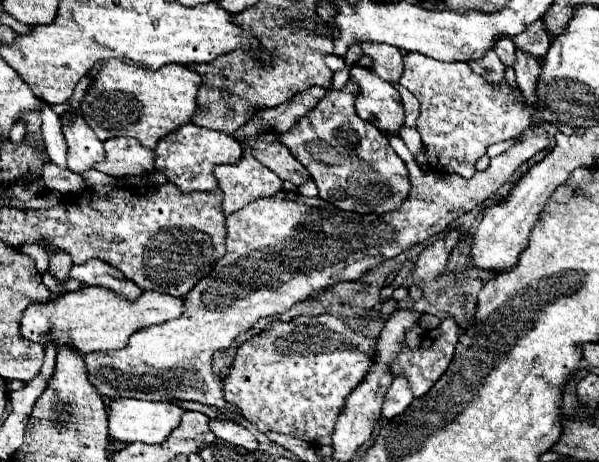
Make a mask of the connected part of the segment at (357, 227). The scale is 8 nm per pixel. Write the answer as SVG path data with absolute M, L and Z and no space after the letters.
M385 134L390 146L408 166L412 192L404 200L402 208L396 212L388 212L386 216L376 214L358 214L358 212L344 212L320 200L318 196L306 198L298 192L278 192L272 198L260 198L240 212L228 216L228 236L226 236L226 254L222 260L216 262L216 268L202 278L192 292L186 294L186 308L178 320L168 320L166 324L148 326L140 332L130 336L130 342L122 350L112 352L92 352L86 356L86 368L90 382L98 388L102 396L108 398L138 398L138 400L194 400L208 406L220 406L236 412L228 406L222 398L222 382L212 374L212 354L216 350L228 348L230 342L244 330L252 328L258 318L280 314L288 310L292 304L302 302L310 296L310 292L334 286L344 280L358 280L364 272L372 270L374 266L382 264L388 258L398 256L400 252L408 250L412 244L424 242L440 232L444 232L458 216L472 210L476 204L482 204L490 196L494 196L512 176L514 172L530 160L536 152L548 148L548 136L530 136L518 140L512 148L504 154L490 160L490 166L484 172L476 172L474 178L466 180L456 174L436 174L424 172L410 150L406 148L398 135Z

